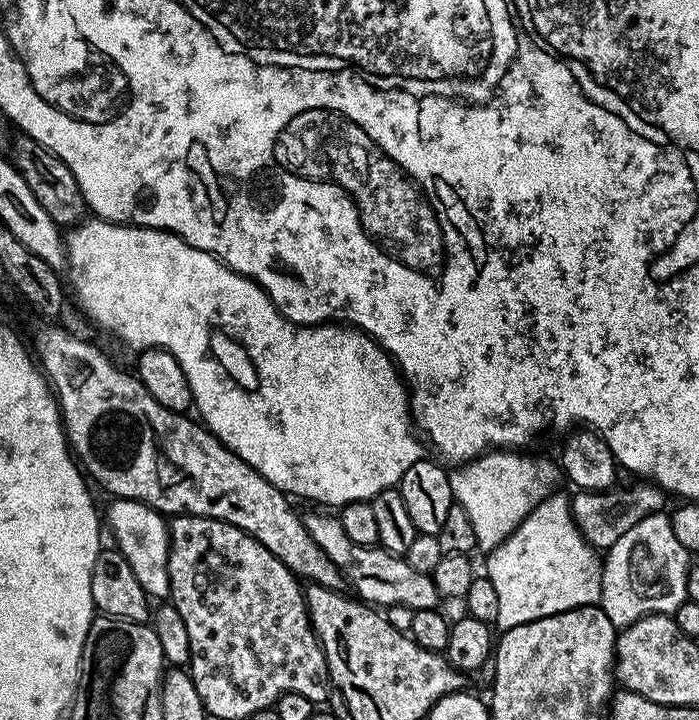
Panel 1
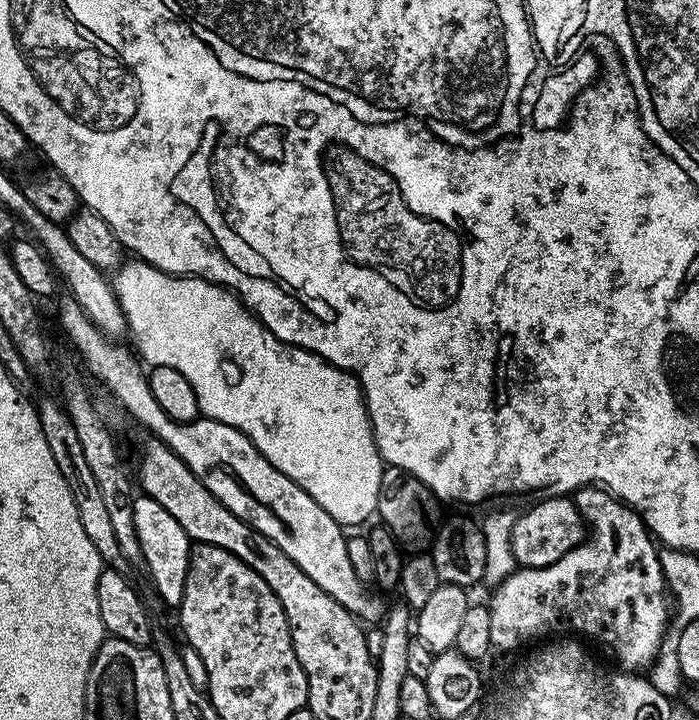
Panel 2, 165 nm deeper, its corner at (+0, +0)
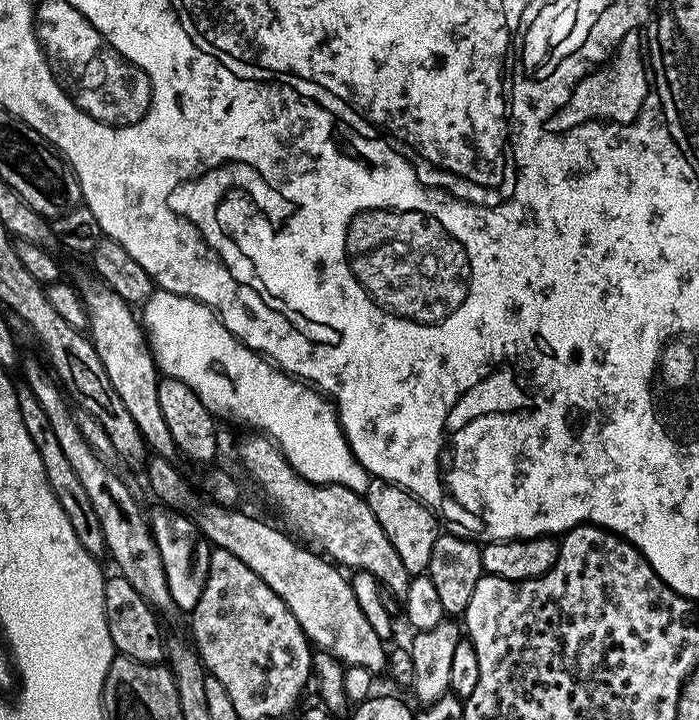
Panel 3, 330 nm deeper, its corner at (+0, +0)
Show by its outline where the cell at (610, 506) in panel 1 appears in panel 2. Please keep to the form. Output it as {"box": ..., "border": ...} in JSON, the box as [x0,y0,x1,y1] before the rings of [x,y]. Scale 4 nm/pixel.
{"box":[510,494,586,568],"border":[[[548,494],[537,499],[533,508],[528,508],[517,515],[512,533],[510,534],[510,546],[512,547],[513,558],[516,559],[520,568],[545,568],[562,554],[574,550],[583,542],[586,535],[586,525],[576,508],[575,499],[564,494]]]}

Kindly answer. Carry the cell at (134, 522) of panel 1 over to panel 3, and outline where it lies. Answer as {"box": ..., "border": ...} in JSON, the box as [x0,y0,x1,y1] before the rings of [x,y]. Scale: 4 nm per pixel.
{"box":[150,506,210,614],"border":[[[164,506],[157,509],[152,520],[150,516],[152,540],[162,558],[162,570],[166,570],[166,586],[170,586],[172,603],[188,614],[194,606],[198,606],[198,598],[202,598],[202,590],[206,586],[210,545],[189,517]]]}

